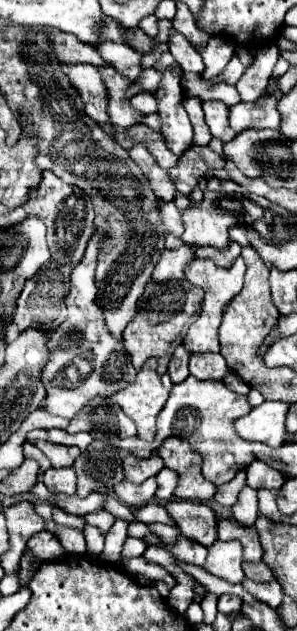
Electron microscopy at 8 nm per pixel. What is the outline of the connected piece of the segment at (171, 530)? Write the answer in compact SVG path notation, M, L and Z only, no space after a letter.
M149 524L149 528L167 546L173 546L177 542L177 536L179 534L177 534L177 528L175 526L169 526L169 524Z

